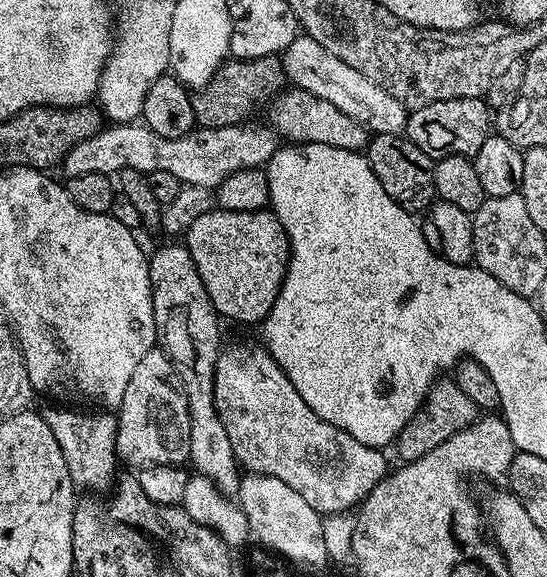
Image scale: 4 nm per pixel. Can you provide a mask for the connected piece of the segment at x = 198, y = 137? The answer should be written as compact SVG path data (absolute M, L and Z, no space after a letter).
M111 123L70 149L63 156L61 170L64 178L93 173L118 175L125 168L145 174L169 171L169 175L177 175L184 186L196 185L214 191L226 177L237 171L266 166L276 148L275 130L262 129L259 125L253 127L251 123L220 129L196 127L186 137L177 139L165 139L165 135L157 135L157 131L142 123Z

